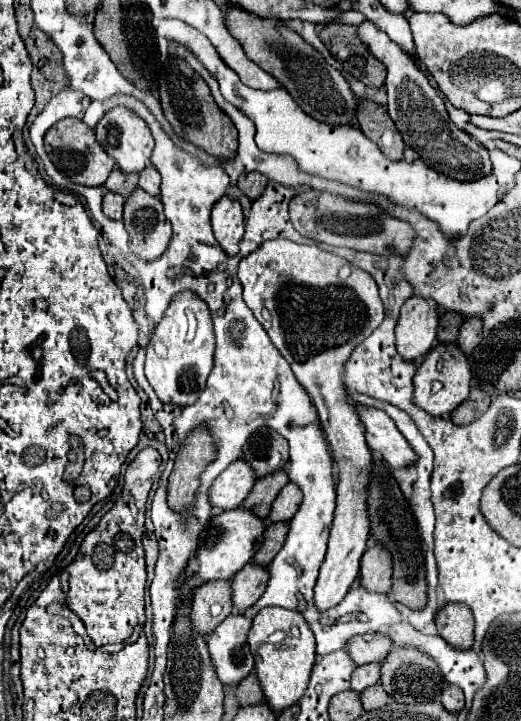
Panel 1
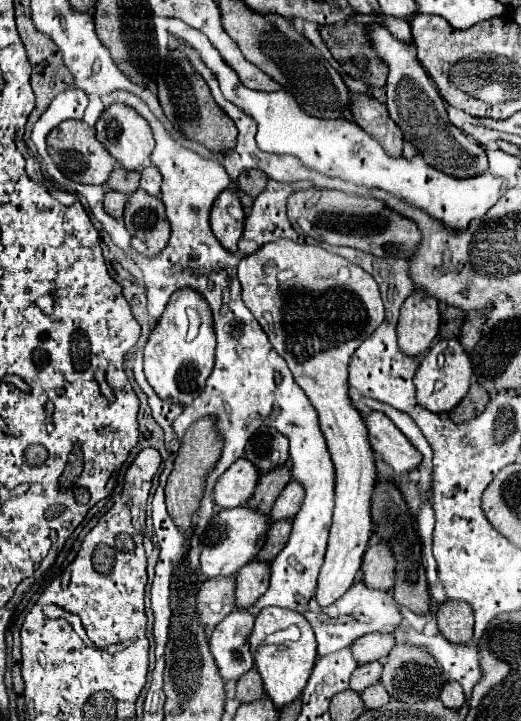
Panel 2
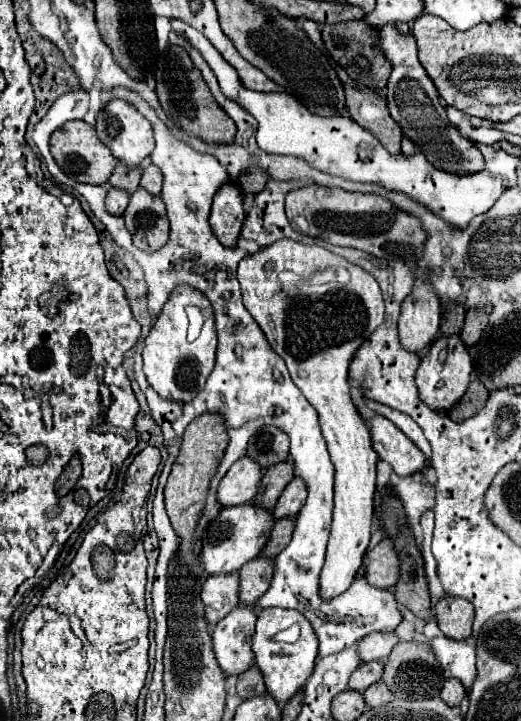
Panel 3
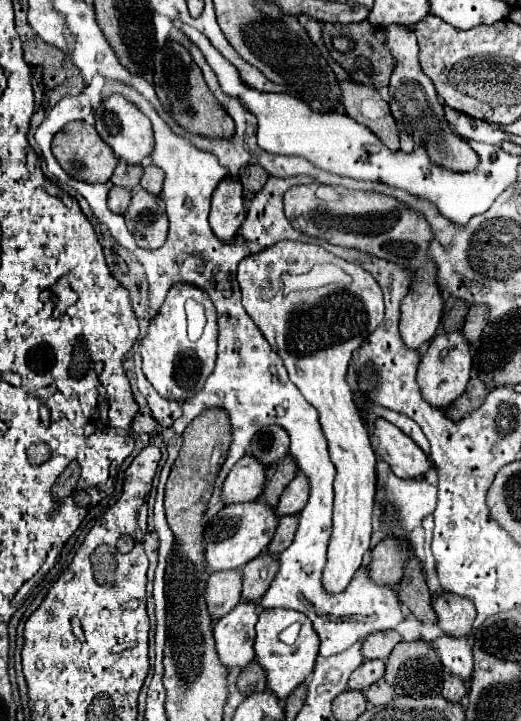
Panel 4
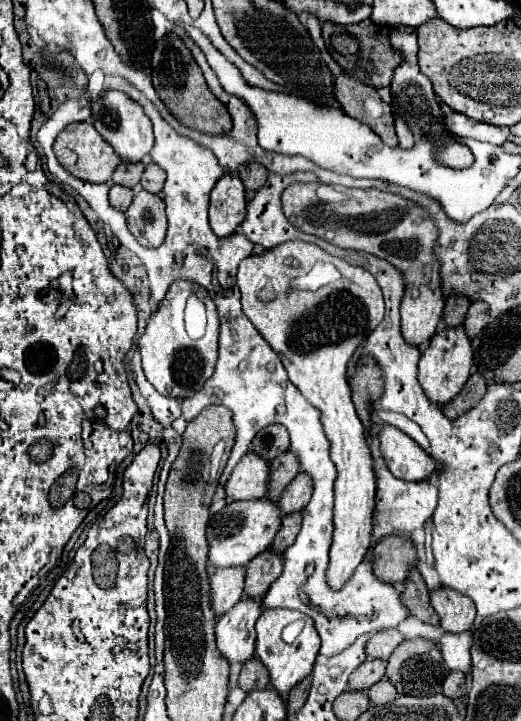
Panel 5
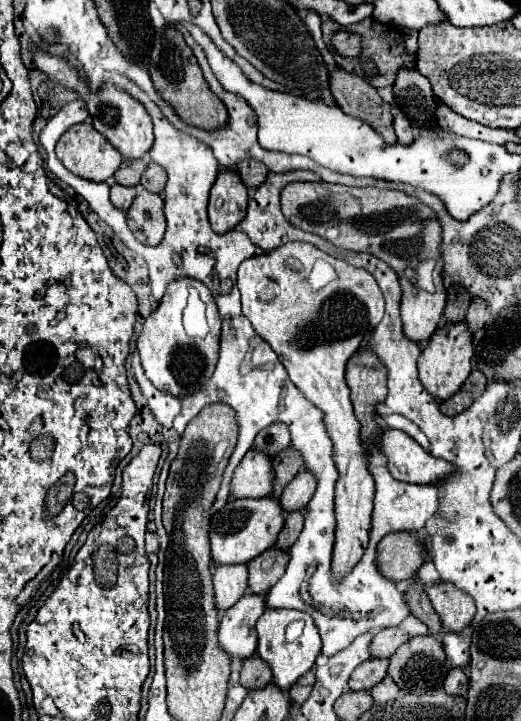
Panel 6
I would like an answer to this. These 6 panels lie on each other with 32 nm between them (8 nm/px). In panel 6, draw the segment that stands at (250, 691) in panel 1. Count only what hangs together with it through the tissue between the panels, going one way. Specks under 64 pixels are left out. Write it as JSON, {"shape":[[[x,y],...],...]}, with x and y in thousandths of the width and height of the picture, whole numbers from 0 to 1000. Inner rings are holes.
{"shape":[[[495,907],[464,918],[464,929],[461,929],[464,951],[472,951],[476,957],[491,957],[491,954],[507,954],[514,946],[522,946],[522,929]]]}

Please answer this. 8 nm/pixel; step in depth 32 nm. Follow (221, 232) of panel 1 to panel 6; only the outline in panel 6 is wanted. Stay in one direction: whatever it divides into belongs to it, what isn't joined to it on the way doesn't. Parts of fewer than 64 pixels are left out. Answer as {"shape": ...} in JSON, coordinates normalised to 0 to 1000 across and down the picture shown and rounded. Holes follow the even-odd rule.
{"shape":[[[418,233],[418,247],[403,264],[399,300],[411,322],[449,319],[472,300],[476,264],[453,236]]]}

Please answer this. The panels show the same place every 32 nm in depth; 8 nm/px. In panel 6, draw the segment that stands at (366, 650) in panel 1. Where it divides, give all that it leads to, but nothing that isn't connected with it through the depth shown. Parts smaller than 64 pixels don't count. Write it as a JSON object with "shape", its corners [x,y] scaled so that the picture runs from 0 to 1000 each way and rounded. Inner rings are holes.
{"shape":[[[768,871],[729,874],[714,888],[714,910],[749,913],[764,902],[764,896],[783,890],[783,888],[787,888],[787,882],[775,879]]]}

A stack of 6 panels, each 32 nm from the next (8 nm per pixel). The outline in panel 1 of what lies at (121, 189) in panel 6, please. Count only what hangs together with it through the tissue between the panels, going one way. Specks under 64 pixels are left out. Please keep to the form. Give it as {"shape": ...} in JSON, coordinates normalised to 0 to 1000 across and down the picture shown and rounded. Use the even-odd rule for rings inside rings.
{"shape":[[[203,266],[200,280],[196,280],[196,291],[203,300],[219,302],[219,305],[234,305],[234,288],[238,288],[242,275],[223,269],[223,266]]]}

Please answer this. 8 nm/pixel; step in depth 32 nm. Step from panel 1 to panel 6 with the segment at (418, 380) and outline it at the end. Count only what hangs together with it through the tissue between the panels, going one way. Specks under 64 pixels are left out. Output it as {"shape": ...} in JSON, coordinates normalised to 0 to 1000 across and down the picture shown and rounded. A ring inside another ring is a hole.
{"shape":[[[860,447],[848,455],[841,455],[829,466],[821,480],[810,485],[802,497],[802,521],[810,535],[837,552],[856,555],[871,544],[883,541],[887,530],[898,524],[906,513],[906,494],[910,494],[910,477],[906,477],[906,460],[898,458],[894,447]]]}

